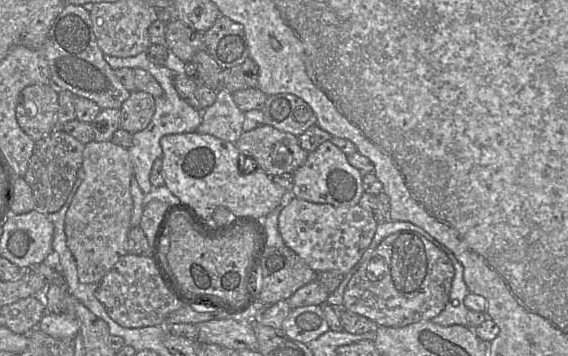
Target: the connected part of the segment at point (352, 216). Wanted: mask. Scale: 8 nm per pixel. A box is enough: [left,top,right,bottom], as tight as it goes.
[279,196,378,275]

